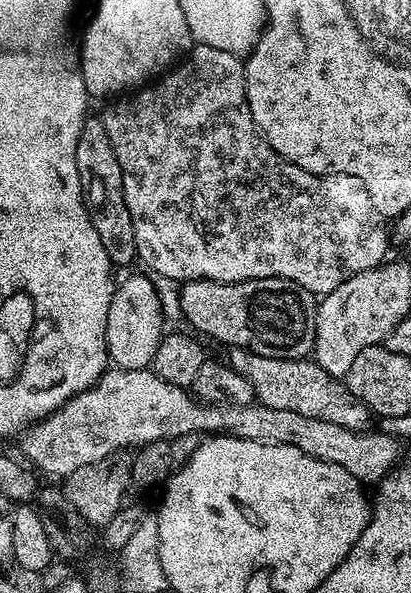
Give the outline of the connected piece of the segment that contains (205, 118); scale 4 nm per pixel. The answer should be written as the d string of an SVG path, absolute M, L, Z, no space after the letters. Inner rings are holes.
M194 45L175 72L166 73L156 84L146 85L132 96L106 106L109 107L105 114L100 115L100 119L103 128L107 128L107 140L111 140L111 148L115 148L119 168L123 168L123 196L127 200L127 212L131 212L131 224L135 224L137 256L142 263L145 261L150 266L153 274L171 277L180 284L204 278L212 282L282 278L299 284L314 296L324 296L339 288L339 284L343 284L351 276L380 266L386 261L388 254L385 253L391 249L391 230L387 219L375 212L375 204L371 204L371 196L367 196L363 180L336 172L304 170L276 154L266 144L245 99L245 63L238 55L223 52L223 48Z

